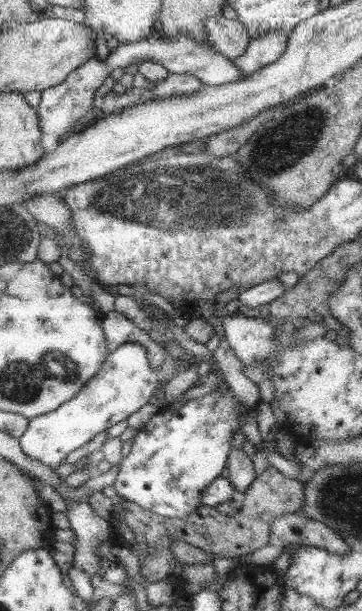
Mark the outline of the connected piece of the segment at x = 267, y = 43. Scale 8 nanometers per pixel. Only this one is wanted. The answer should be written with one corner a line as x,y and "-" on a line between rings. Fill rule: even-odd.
281,30
252,38
246,50
233,63
243,72
243,76
256,72
263,66
274,62
286,50
289,35

